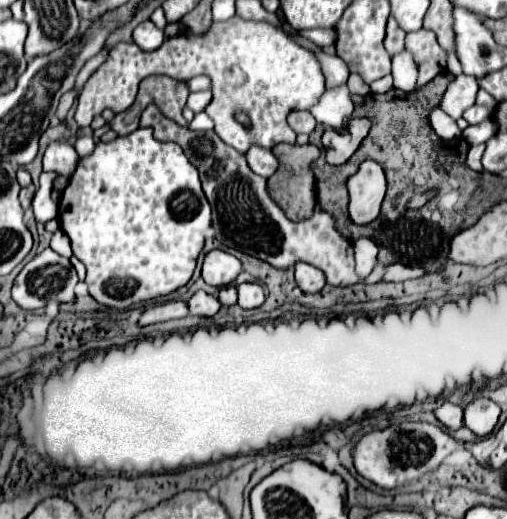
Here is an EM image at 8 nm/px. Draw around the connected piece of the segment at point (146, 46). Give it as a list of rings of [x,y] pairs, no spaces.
[[[150,20],[138,24],[136,30],[134,30],[134,42],[136,42],[142,50],[146,50],[146,52],[158,50],[164,40],[166,40],[164,32],[162,32],[160,28],[156,28],[156,24],[150,22]]]

